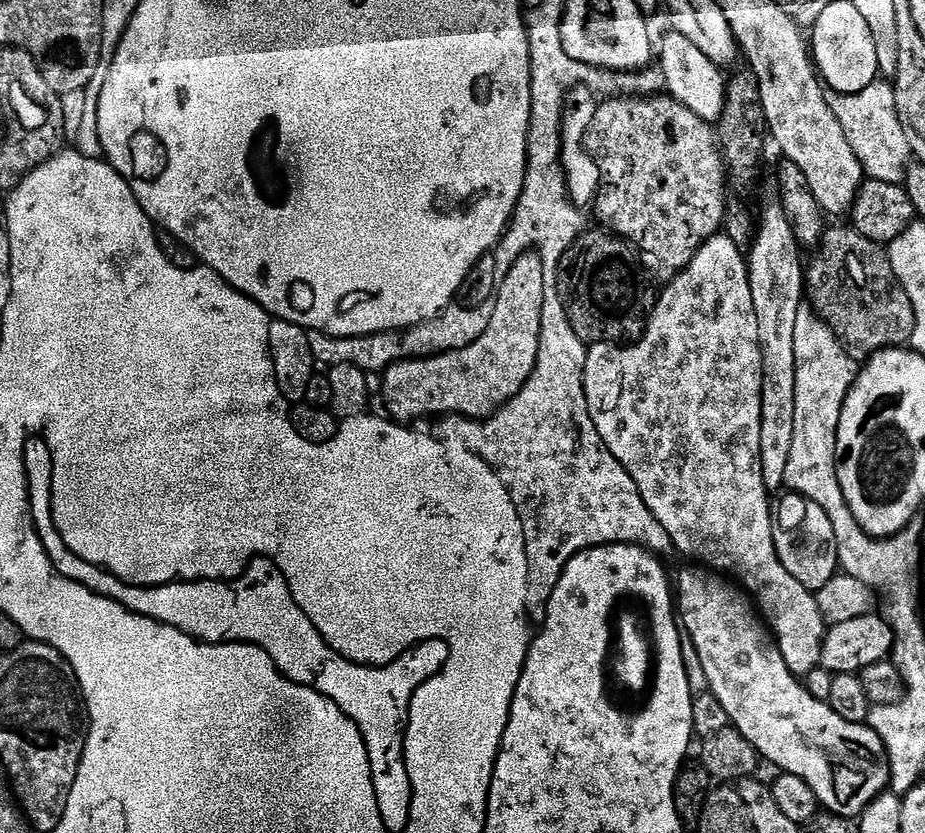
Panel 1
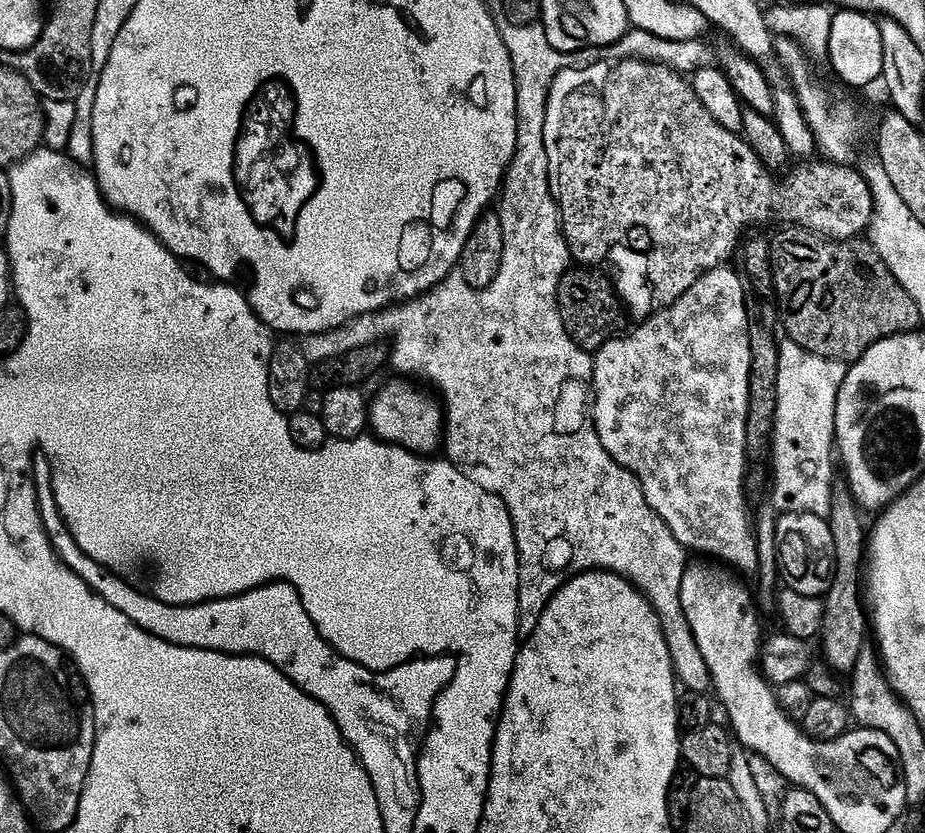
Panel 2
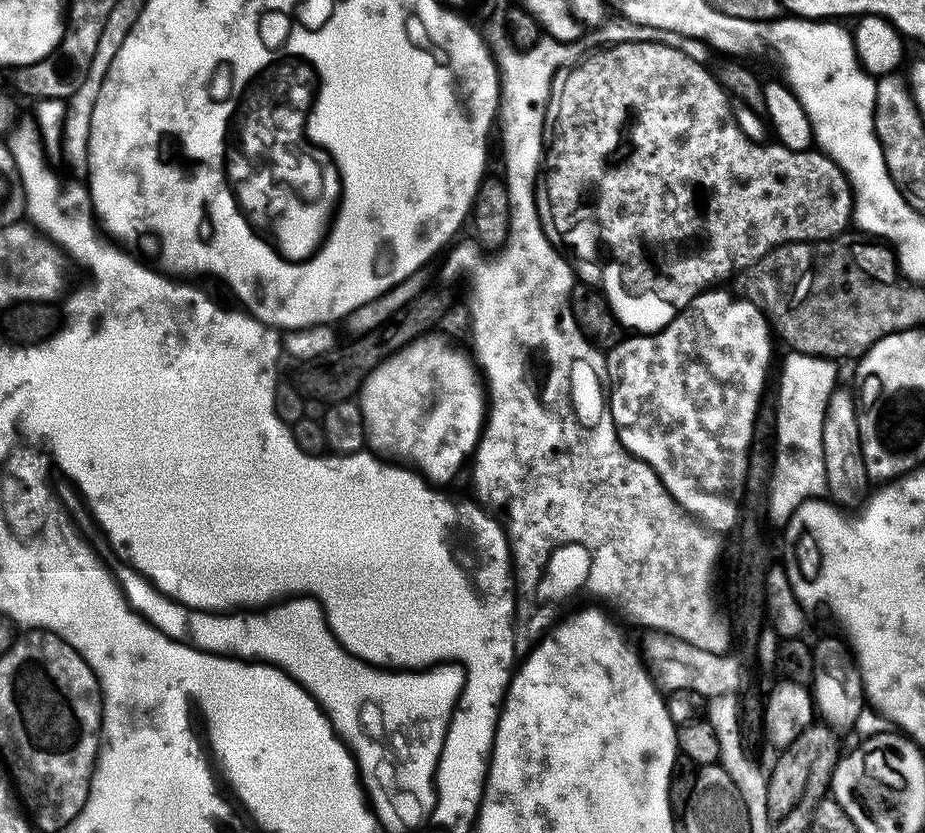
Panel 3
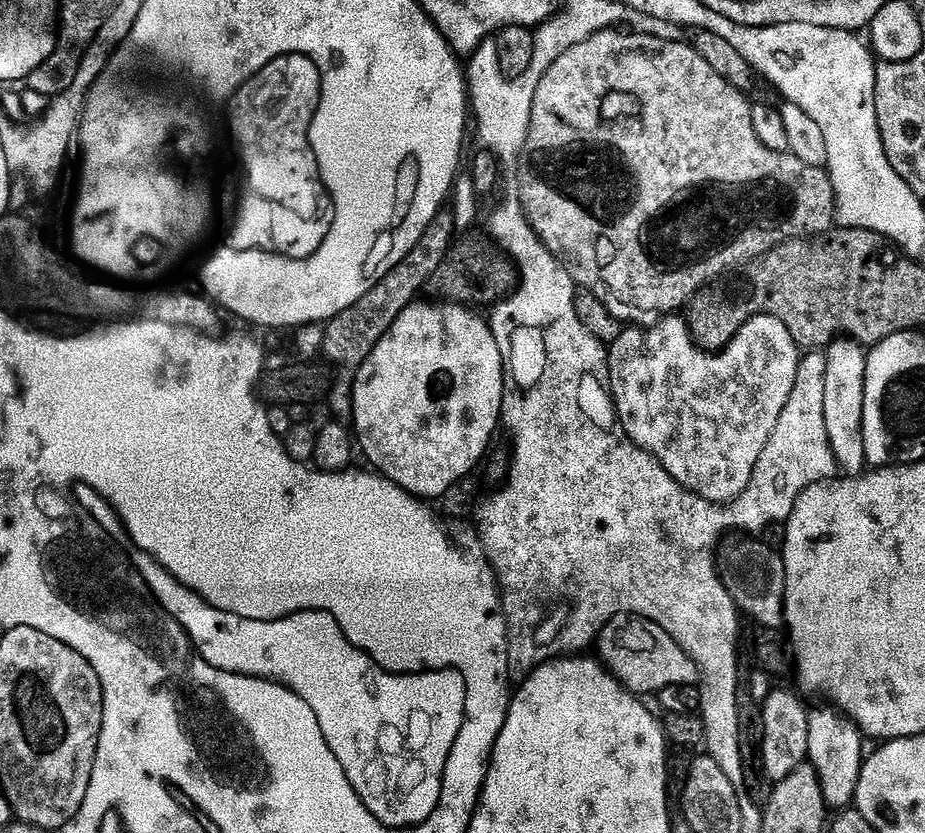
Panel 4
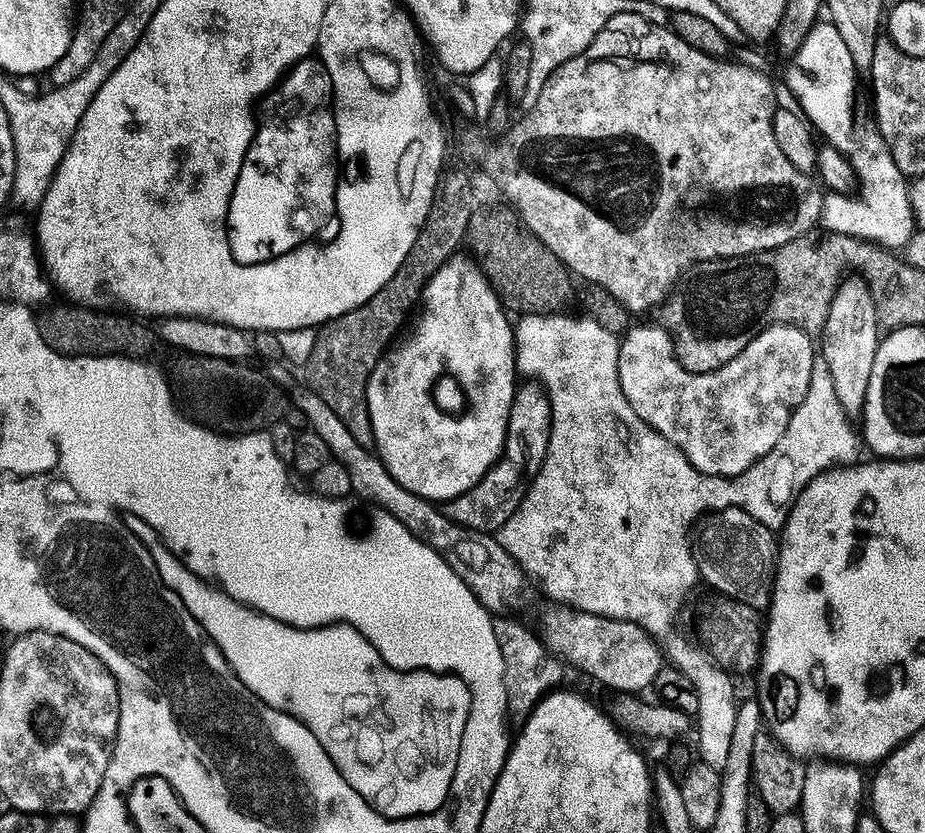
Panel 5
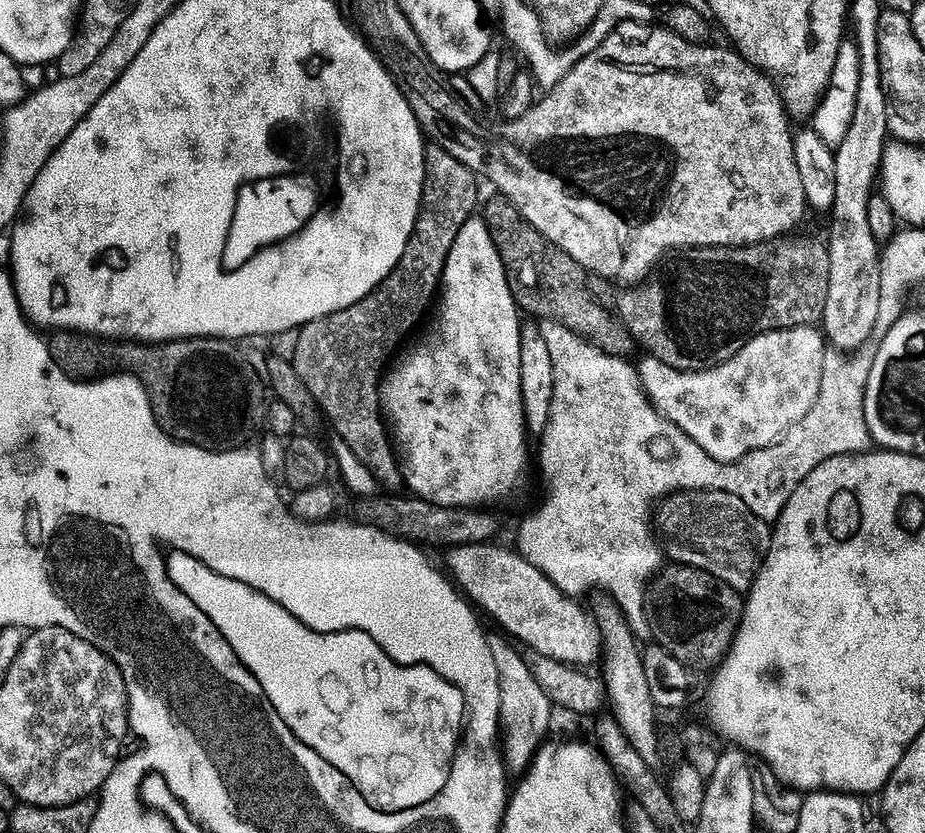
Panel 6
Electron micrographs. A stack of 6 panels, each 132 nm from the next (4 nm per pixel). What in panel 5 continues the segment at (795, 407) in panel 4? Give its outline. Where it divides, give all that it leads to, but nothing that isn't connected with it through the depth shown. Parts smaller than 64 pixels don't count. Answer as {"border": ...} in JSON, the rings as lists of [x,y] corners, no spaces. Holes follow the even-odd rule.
{"border":[[[818,362],[812,371],[812,381],[806,398],[792,413],[790,422],[777,444],[780,456],[788,460],[788,468],[796,468],[796,476],[800,482],[815,478],[821,472],[827,472],[837,466],[851,465],[859,457],[856,455],[859,454],[860,448],[862,449],[862,436],[857,429],[856,432],[852,429],[844,405],[845,401],[836,393],[827,365]]]}

